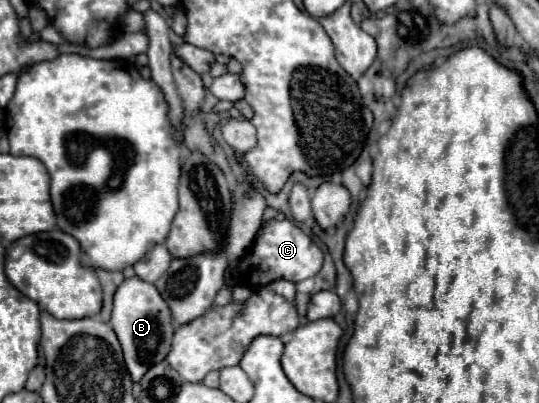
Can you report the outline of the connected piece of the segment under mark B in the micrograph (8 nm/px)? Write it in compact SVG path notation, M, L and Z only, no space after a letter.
M137 276L127 278L117 288L109 324L113 326L113 330L121 342L125 366L127 366L133 382L139 382L153 364L161 362L169 354L173 332L175 332L171 312L167 308L165 300L161 298L161 294L157 292L157 288L153 284L139 280Z

